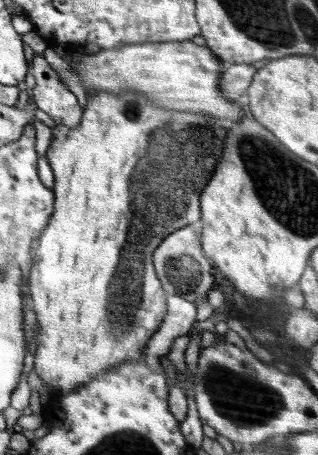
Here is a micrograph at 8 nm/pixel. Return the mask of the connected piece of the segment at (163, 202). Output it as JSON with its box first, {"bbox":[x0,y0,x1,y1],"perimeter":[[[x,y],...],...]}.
{"bbox":[29,89,232,397],"perimeter":[[[124,89],[122,93],[117,94],[103,90],[92,91],[92,93],[87,93],[87,100],[87,106],[83,108],[82,121],[77,127],[55,124],[51,128],[52,138],[46,157],[55,175],[54,210],[50,223],[43,229],[42,236],[38,239],[39,247],[35,249],[33,267],[30,267],[31,298],[29,301],[37,319],[37,349],[33,350],[33,369],[43,381],[45,385],[43,389],[57,397],[66,396],[73,388],[89,383],[95,376],[109,371],[116,365],[121,365],[126,361],[139,362],[144,357],[145,347],[159,329],[167,311],[168,295],[163,290],[161,279],[154,268],[154,252],[167,236],[201,220],[199,219],[201,215],[199,195],[201,195],[201,189],[207,185],[209,177],[213,175],[215,163],[223,153],[223,147],[225,147],[223,139],[232,121],[226,117],[215,119],[215,117],[205,117],[205,115],[195,115],[189,111],[177,113],[172,109],[161,109],[161,105],[155,107],[154,101],[150,101],[144,93],[134,89]]]}

